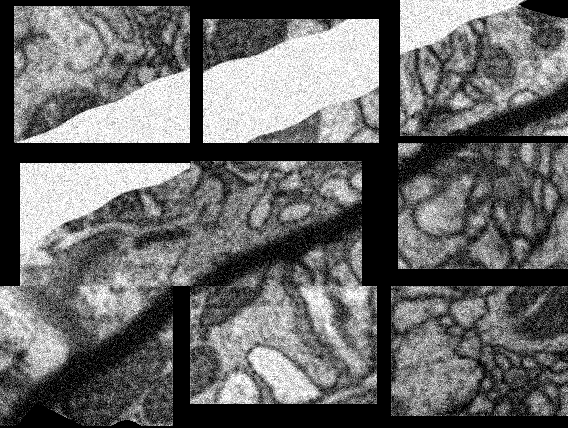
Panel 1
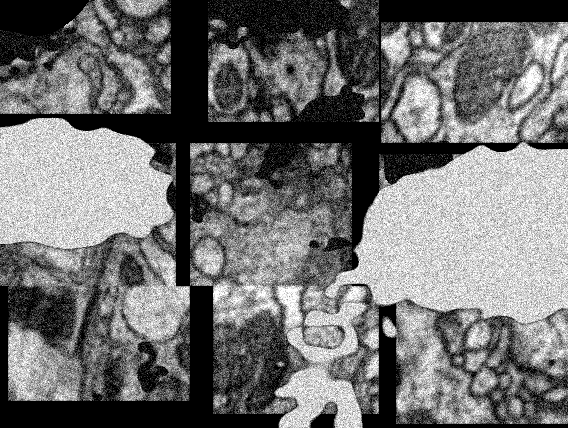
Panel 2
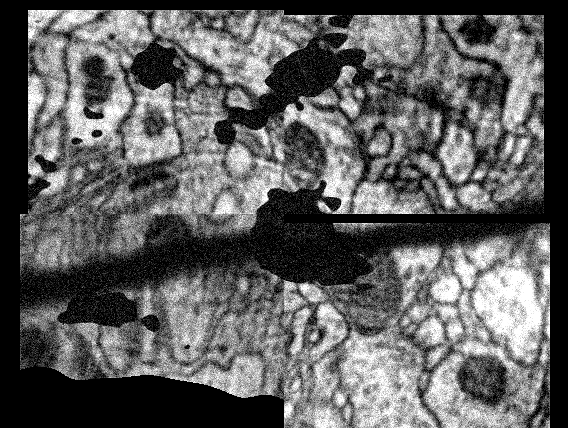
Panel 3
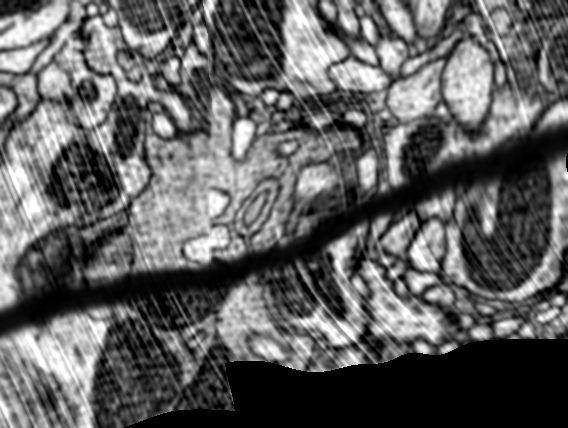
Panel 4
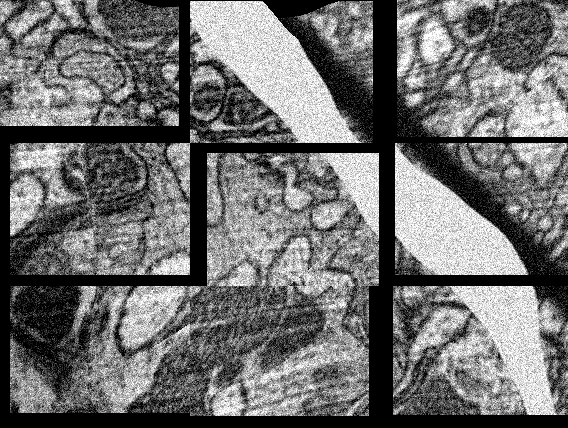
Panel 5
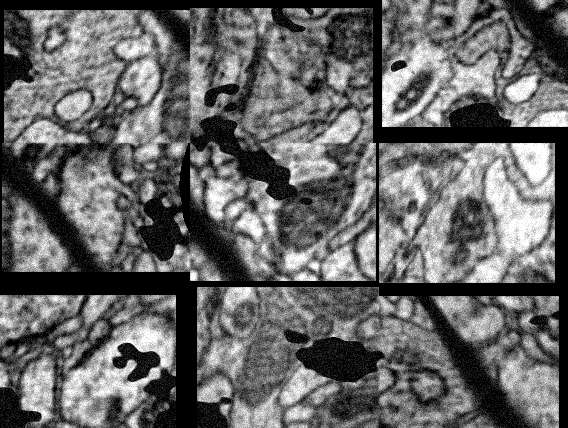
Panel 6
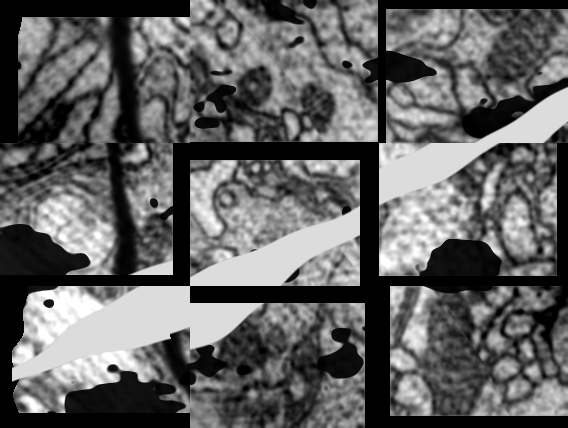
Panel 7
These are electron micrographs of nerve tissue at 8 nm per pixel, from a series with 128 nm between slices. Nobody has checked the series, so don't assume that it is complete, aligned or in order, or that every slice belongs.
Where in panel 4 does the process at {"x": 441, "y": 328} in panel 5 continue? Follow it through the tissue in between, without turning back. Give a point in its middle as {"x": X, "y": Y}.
{"x": 396, "y": 242}

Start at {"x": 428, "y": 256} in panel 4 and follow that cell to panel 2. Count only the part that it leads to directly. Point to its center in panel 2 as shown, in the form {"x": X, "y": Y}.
{"x": 478, "y": 337}

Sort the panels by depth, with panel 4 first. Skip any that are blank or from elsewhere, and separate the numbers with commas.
4, 1, 5, 2, 6, 7, 3

